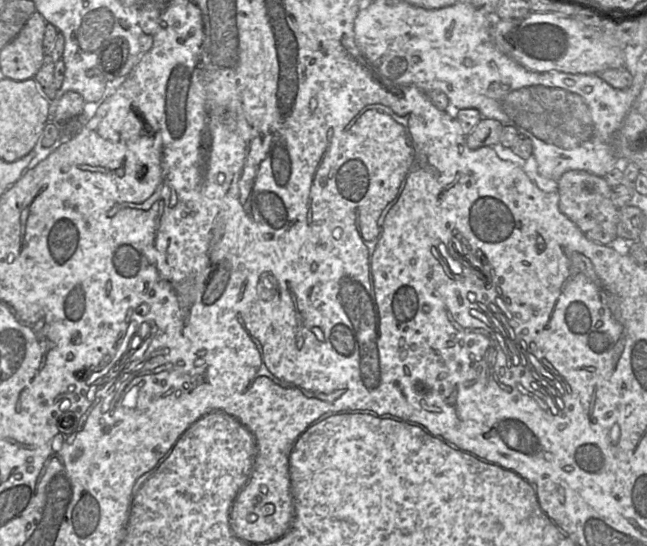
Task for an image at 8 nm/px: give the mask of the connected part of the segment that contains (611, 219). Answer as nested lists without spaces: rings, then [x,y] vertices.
[[[568,170],[557,181],[558,205],[567,217],[588,239],[608,245],[617,235],[618,211],[610,198],[610,187],[602,176],[581,170]]]

